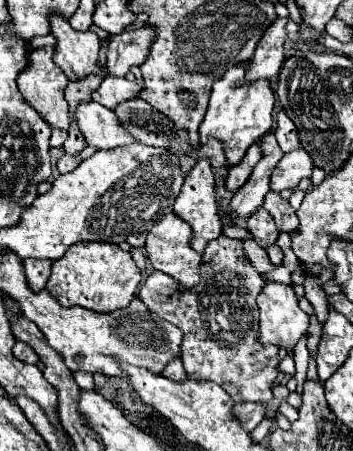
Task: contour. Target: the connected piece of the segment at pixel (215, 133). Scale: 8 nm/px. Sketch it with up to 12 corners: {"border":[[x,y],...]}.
{"border":[[247,64],[215,80],[199,142],[217,138],[227,168],[273,124],[267,80]]}

